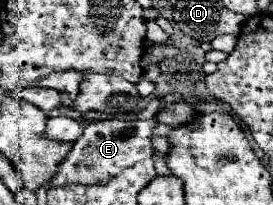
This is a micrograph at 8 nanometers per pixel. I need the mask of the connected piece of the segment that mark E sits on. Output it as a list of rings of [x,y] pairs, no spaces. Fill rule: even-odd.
[[[115,117],[103,119],[103,121],[93,121],[85,127],[81,139],[75,141],[73,151],[69,157],[61,163],[59,173],[51,179],[49,187],[57,185],[69,185],[69,183],[107,183],[111,177],[115,177],[123,167],[131,167],[137,161],[149,159],[153,149],[151,149],[151,135],[155,127],[155,117],[153,119],[135,119],[135,121],[121,121]]]

